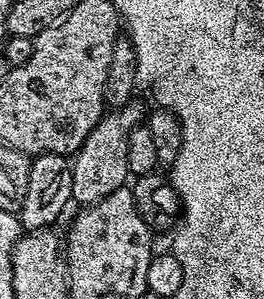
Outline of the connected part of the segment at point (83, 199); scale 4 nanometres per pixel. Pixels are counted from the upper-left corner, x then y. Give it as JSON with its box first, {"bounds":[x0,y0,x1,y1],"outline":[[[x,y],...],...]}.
{"bounds":[71,104,140,206],"outline":[[[126,104],[122,109],[107,112],[92,127],[92,131],[84,139],[77,153],[72,157],[72,195],[71,202],[75,206],[95,205],[112,191],[123,188],[131,176],[126,158],[128,151],[128,135],[134,126],[139,124],[140,117],[133,109],[133,104]]]}

